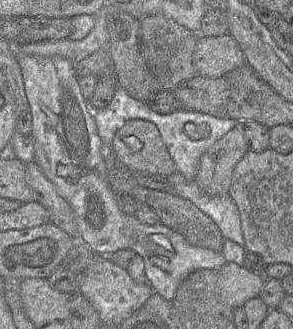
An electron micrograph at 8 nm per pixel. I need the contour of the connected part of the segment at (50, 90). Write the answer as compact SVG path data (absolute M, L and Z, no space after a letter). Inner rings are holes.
M17 54L17 62L20 66L22 72L22 78L24 82L26 96L30 105L30 111L33 118L33 128L32 137L34 143L34 163L41 169L44 175L52 182L55 186L57 192L61 197L63 197L71 206L77 221L77 225L80 232L80 241L92 249L95 253L101 255L112 255L114 252L120 249L131 249L142 256L145 263L145 274L147 277L147 282L152 286L155 292L160 294L165 300L172 301L175 297L176 291L180 283L192 272L199 269L220 269L225 263L227 263L222 252L215 252L210 249L196 247L190 245L182 235L173 231L172 229L164 226L161 223L156 225L147 225L136 217L132 215L125 214L117 203L116 196L112 192L109 183L107 181L107 159L113 157L112 152L104 151L104 146L102 145L101 139L97 134L96 124L93 118L93 112L87 100L83 97L78 77L75 73L75 63L66 58L55 56L51 58L30 56L24 54Z

